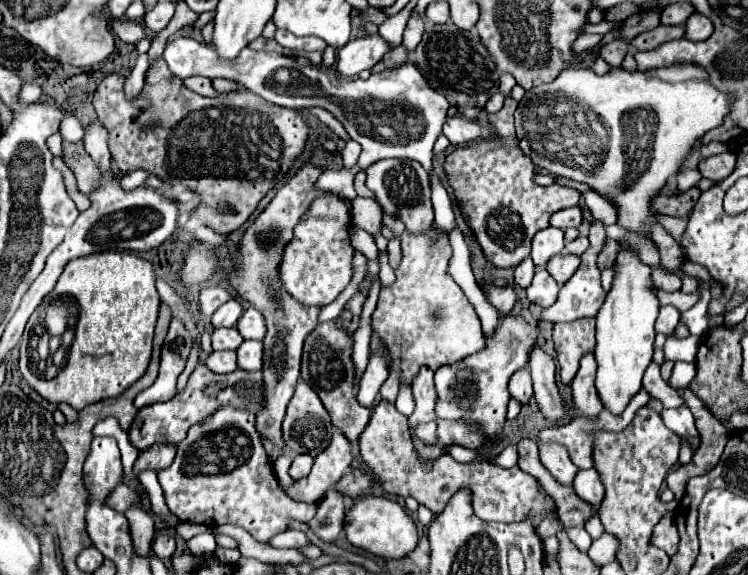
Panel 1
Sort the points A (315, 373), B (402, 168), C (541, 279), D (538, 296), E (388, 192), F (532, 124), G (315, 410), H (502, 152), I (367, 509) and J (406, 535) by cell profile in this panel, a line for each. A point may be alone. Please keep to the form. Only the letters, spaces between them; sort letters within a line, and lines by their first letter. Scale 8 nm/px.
A
B E
C D
F
G
H
I J

